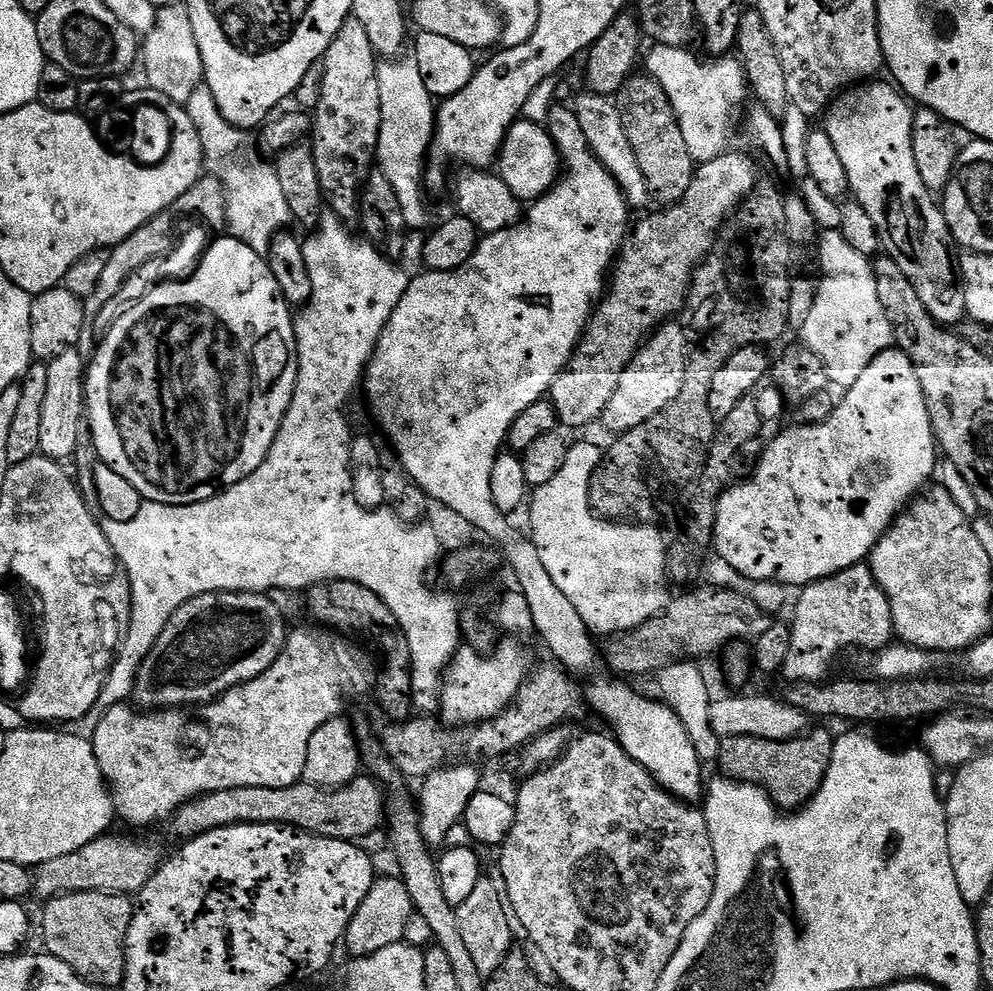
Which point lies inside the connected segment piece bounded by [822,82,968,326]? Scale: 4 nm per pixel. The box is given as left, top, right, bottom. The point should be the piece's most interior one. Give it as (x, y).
(870, 124)

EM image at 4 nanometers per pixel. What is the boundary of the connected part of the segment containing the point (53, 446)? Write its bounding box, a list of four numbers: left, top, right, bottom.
[39,348,86,462]

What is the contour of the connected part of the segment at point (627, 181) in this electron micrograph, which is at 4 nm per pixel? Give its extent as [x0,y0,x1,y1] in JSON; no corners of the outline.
[574,91,650,209]

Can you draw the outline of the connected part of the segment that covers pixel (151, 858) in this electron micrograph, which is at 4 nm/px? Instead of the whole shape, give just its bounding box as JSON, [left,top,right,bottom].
[34,835,160,902]

